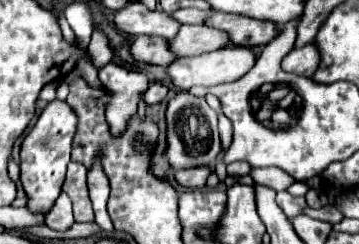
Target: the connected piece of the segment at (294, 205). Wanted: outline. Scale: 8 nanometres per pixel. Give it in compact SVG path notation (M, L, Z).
M280 191L276 195L278 205L282 207L282 211L286 211L286 217L295 217L302 214L302 209L306 207L304 197L292 197L288 191Z

